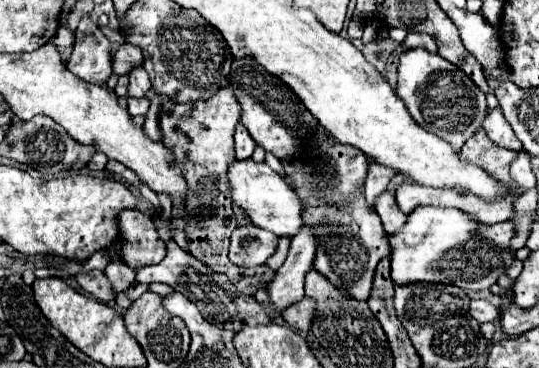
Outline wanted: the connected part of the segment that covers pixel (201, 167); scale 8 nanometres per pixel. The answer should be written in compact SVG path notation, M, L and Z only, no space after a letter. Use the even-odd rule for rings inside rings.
M225 85L213 97L205 101L177 103L167 95L155 95L151 107L145 115L145 133L149 139L169 145L175 153L175 161L189 185L187 207L185 207L185 233L189 243L189 253L199 257L205 265L211 265L217 273L227 275L227 279L243 295L255 295L257 287L265 287L271 281L273 271L267 265L243 269L229 261L229 239L237 227L237 219L231 209L231 191L227 185L227 169L235 161L233 133L241 121L241 107L235 99L233 85Z

